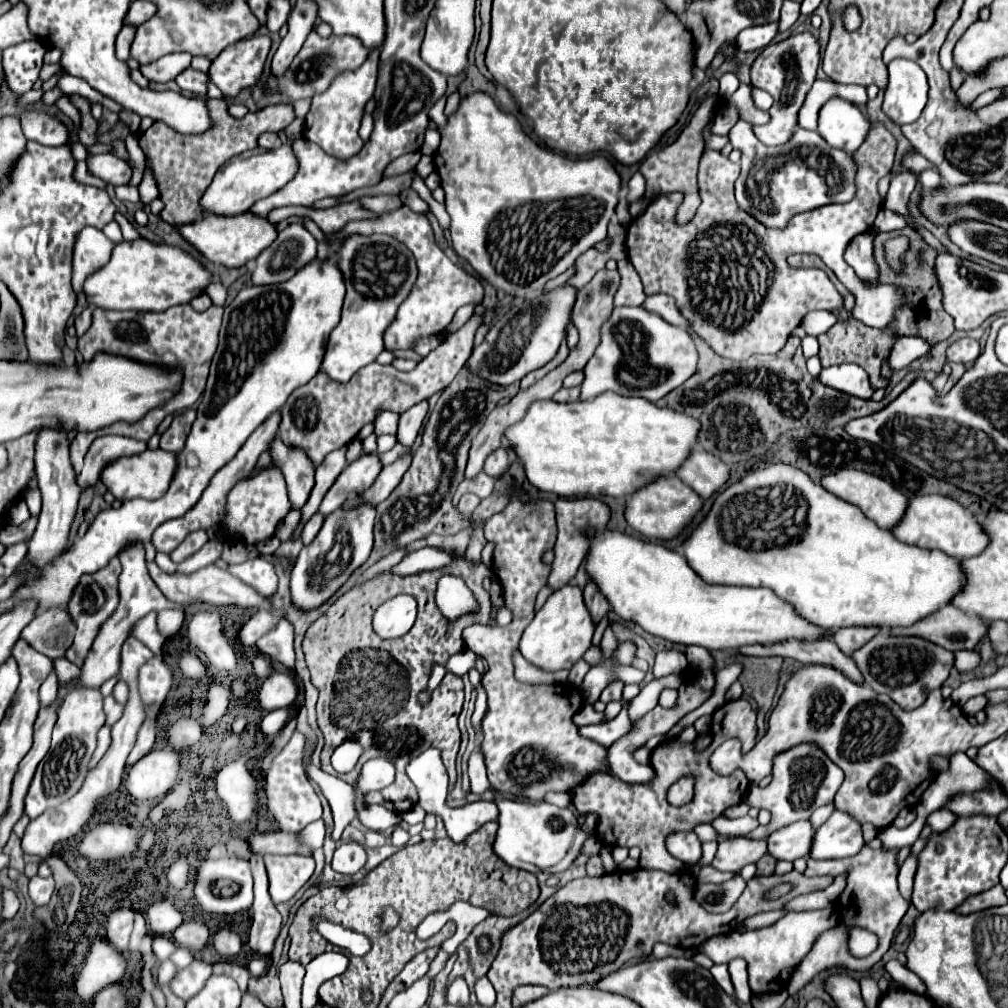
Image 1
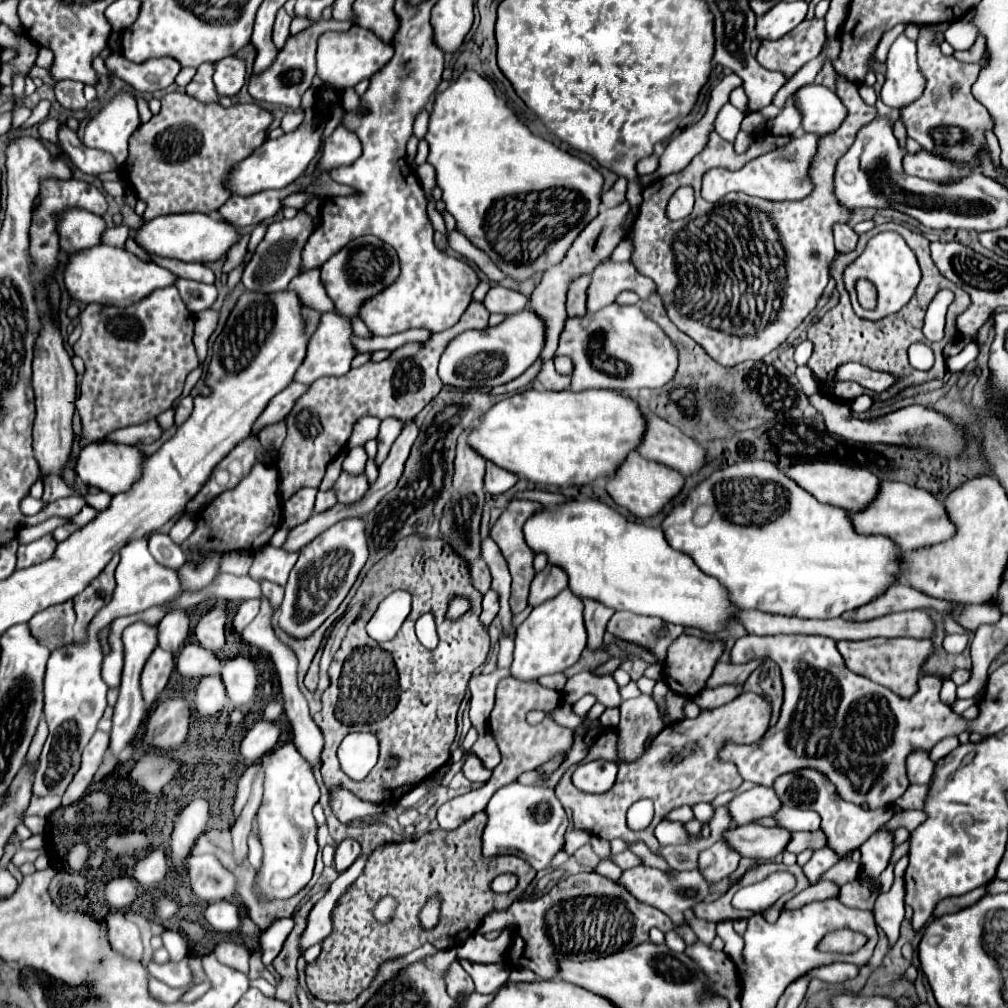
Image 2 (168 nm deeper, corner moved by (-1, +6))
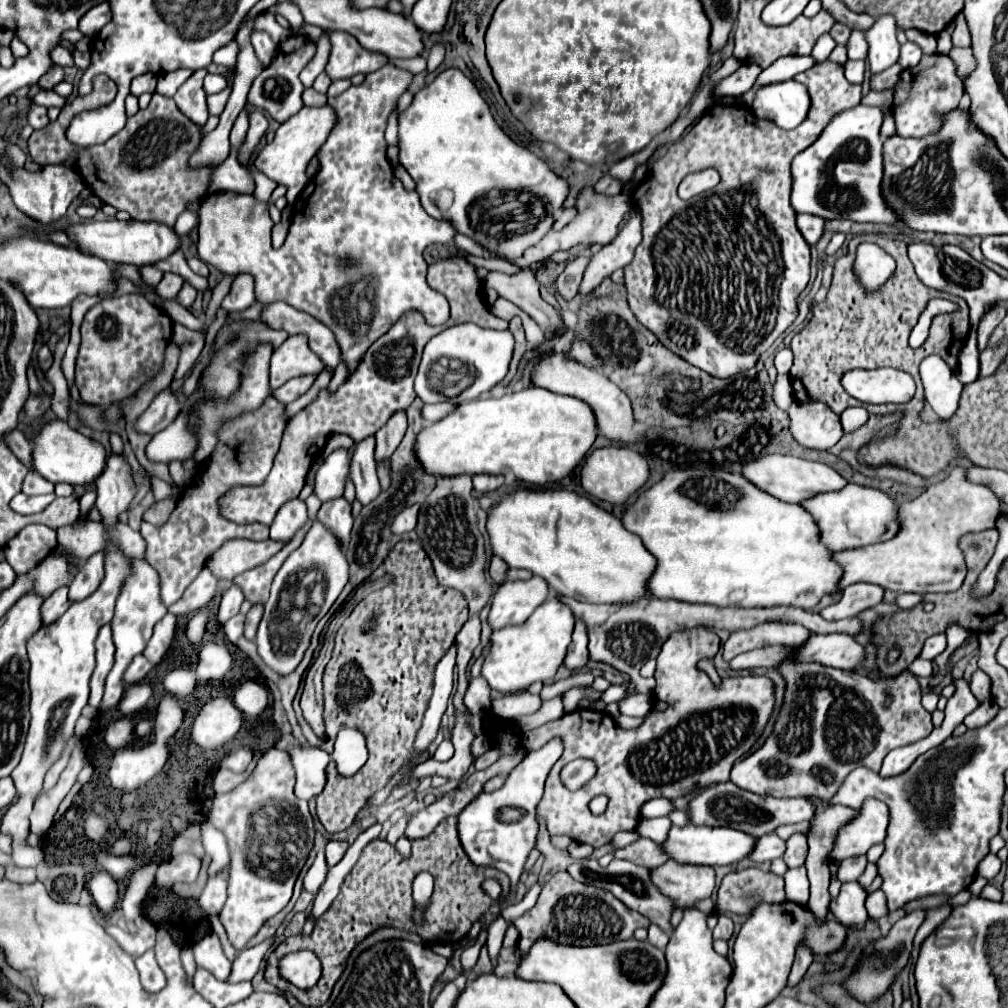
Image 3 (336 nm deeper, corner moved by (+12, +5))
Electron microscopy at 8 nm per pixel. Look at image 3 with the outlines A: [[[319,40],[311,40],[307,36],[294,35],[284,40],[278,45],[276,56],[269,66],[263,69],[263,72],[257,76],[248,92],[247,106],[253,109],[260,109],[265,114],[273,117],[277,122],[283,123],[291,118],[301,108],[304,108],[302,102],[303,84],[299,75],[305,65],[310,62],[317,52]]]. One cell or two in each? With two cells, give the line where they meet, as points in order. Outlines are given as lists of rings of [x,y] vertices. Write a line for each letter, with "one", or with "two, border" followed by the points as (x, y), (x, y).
A: one

